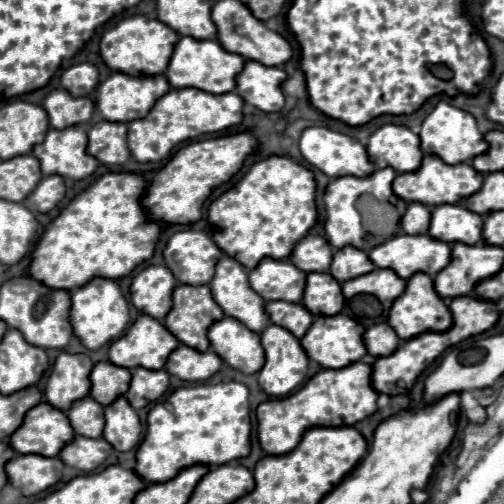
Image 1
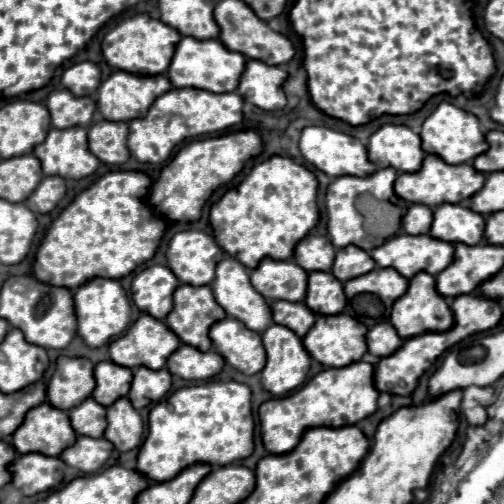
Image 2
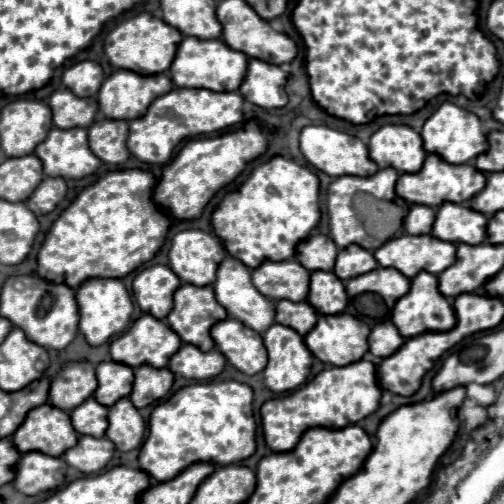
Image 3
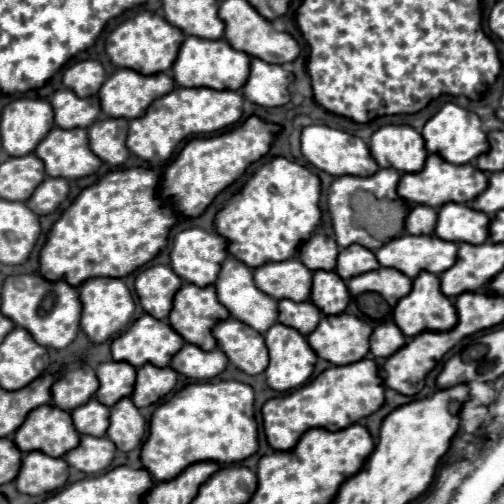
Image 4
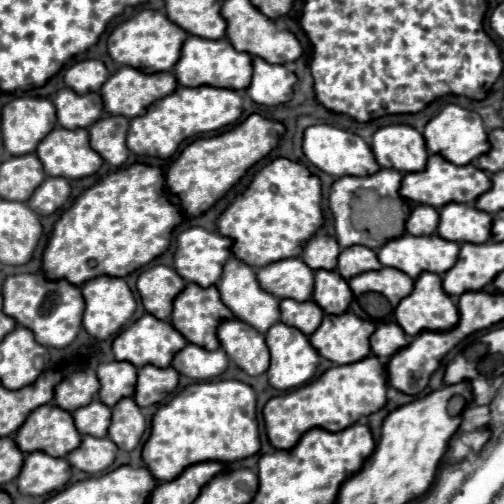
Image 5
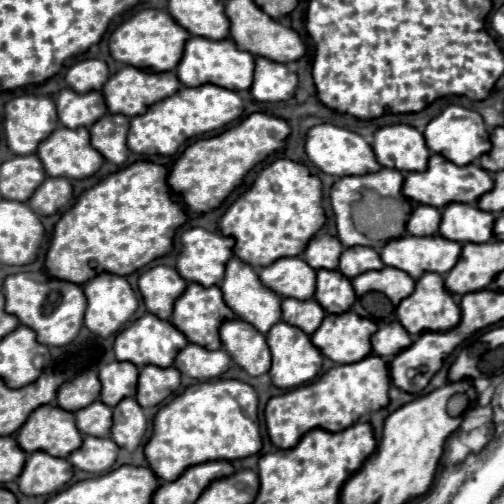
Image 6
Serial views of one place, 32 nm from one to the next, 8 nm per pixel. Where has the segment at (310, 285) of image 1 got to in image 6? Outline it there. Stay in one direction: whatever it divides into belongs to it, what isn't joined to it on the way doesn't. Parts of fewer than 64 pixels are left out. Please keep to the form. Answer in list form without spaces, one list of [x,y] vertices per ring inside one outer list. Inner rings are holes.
[[[318,270],[314,298],[320,302],[320,306],[326,312],[342,314],[350,310],[350,306],[356,300],[356,294],[352,282],[338,270]]]

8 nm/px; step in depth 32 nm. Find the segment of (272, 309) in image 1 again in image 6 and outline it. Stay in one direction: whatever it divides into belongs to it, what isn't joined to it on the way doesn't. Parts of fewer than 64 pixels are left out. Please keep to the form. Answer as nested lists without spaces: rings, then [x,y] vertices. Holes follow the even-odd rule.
[[[284,298],[282,300],[282,320],[304,330],[306,334],[314,334],[316,328],[322,324],[326,312],[324,308],[314,300],[296,300],[296,298]]]

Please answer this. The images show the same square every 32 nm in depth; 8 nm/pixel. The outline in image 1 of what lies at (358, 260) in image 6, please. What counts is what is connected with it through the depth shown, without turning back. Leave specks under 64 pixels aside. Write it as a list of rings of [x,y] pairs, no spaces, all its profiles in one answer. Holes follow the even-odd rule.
[[[352,246],[340,248],[334,254],[334,260],[330,266],[330,274],[336,276],[336,280],[340,280],[340,282],[368,274],[372,270],[374,270],[374,262],[368,258],[368,254],[358,248],[352,248]]]

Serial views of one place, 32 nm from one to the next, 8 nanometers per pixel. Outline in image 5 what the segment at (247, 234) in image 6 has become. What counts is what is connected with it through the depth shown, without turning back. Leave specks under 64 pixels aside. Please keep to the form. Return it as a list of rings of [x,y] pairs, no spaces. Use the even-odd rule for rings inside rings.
[[[276,158],[266,164],[254,176],[252,184],[224,210],[218,218],[218,232],[234,240],[232,254],[252,268],[262,268],[284,258],[296,258],[324,222],[320,200],[322,188],[318,176],[304,164]]]

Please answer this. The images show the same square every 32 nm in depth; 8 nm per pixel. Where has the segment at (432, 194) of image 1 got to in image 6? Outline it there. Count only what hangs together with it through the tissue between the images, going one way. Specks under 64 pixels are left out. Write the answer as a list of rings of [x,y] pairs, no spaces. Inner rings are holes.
[[[432,154],[428,168],[424,172],[410,172],[406,176],[404,182],[404,196],[408,196],[414,202],[420,204],[428,204],[434,208],[442,208],[448,206],[452,202],[466,202],[472,204],[476,202],[482,194],[490,192],[494,186],[494,178],[492,174],[488,174],[484,168],[476,166],[476,164],[468,164],[468,166],[456,166],[450,160],[446,160],[440,154]]]

